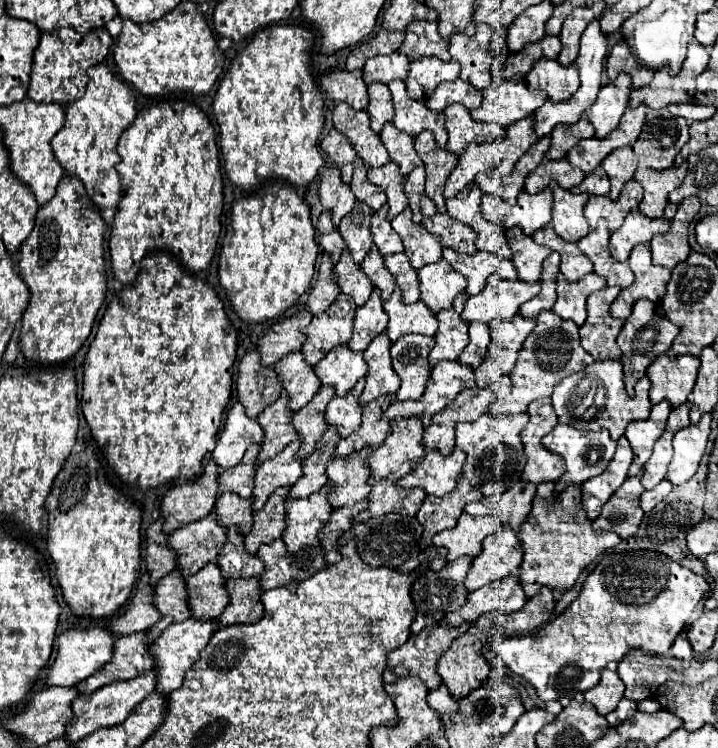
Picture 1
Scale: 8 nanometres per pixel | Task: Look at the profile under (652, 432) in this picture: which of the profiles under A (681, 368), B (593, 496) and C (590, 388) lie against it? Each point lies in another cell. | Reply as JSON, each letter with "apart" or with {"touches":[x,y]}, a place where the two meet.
{"A":{"touches":[663,400]},"B":{"touches":[627,440]},"C":{"touches":[638,420]}}

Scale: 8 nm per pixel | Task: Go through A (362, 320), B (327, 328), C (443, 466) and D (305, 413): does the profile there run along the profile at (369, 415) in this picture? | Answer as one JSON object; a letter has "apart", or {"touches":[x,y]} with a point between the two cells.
{"A":"apart","B":"apart","C":"apart","D":"apart"}

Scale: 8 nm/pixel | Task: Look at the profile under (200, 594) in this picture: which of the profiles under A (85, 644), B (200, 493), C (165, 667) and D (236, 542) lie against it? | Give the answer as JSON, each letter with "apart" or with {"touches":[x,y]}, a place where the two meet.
{"A":"apart","B":"apart","C":{"touches":[203,620]},"D":{"touches":[219,570]}}

